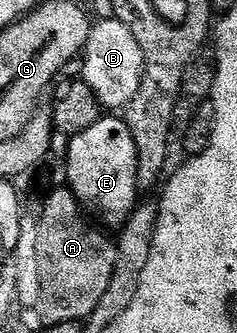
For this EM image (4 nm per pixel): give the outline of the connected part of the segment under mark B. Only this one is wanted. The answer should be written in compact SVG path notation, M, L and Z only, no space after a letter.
M116 19L108 20L101 21L98 25L96 22L90 28L89 38L79 61L82 73L80 76L102 110L121 111L129 106L131 99L135 99L139 91L142 71L145 69L145 56L123 22Z

